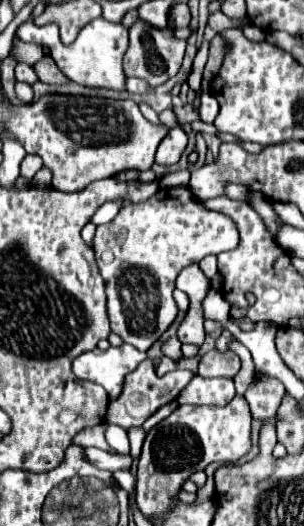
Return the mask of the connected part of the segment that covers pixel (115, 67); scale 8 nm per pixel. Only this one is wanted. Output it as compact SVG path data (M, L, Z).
M97 18L91 24L87 24L77 40L69 46L65 46L59 38L59 26L55 22L49 22L45 26L35 26L33 22L23 22L17 32L19 40L23 42L35 42L43 44L51 50L51 58L59 66L59 70L73 82L89 88L111 88L111 90L125 90L125 72L123 72L123 54L129 46L129 30L121 24L113 24L105 18Z

